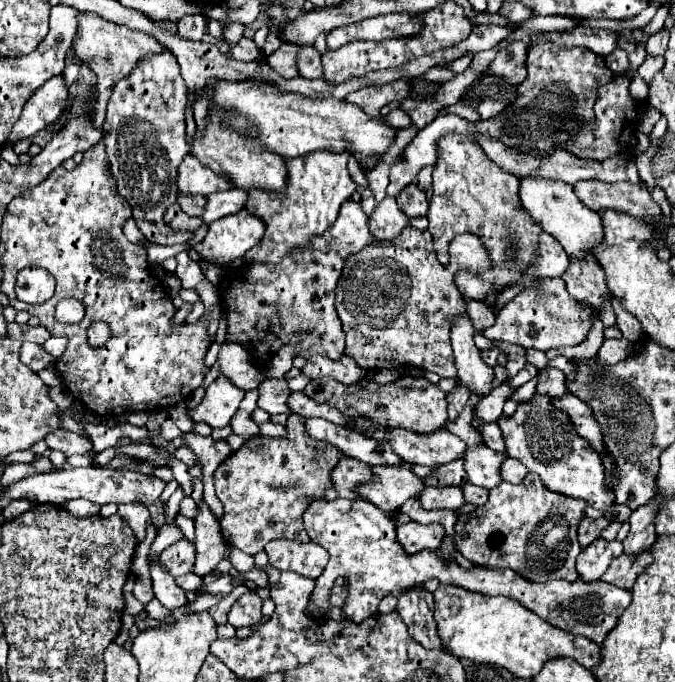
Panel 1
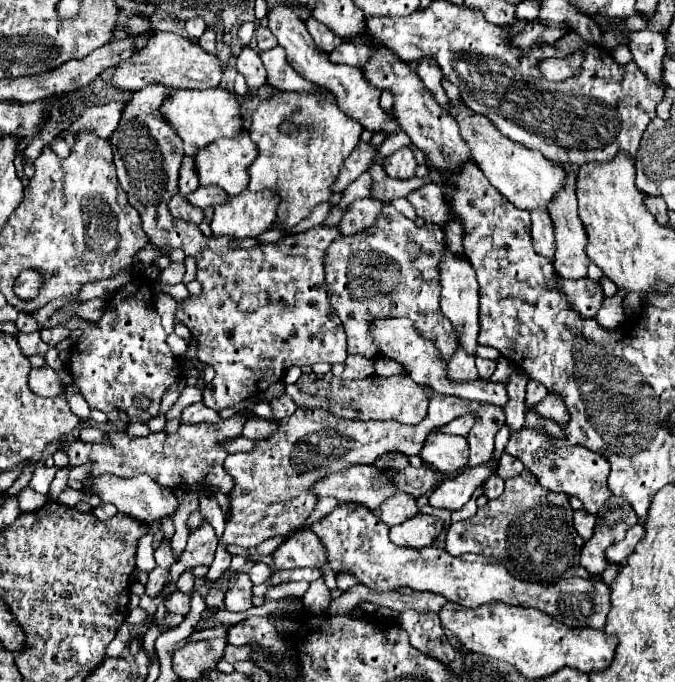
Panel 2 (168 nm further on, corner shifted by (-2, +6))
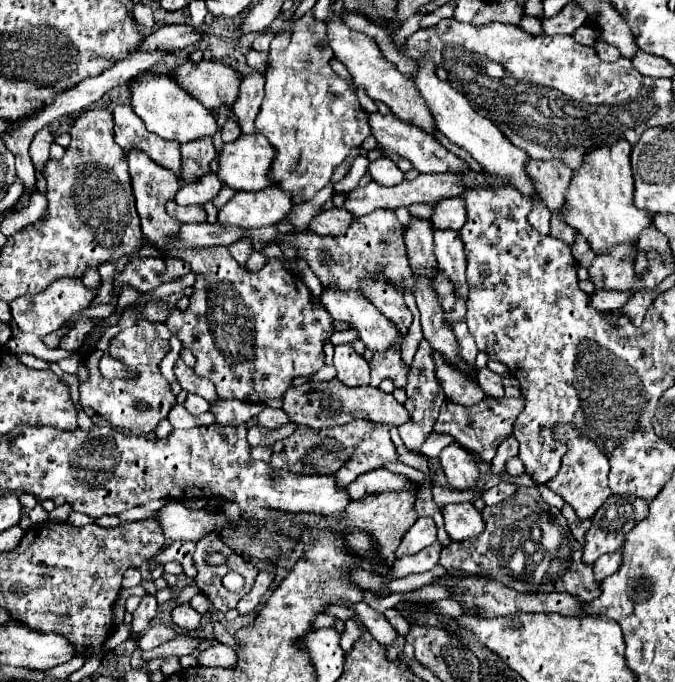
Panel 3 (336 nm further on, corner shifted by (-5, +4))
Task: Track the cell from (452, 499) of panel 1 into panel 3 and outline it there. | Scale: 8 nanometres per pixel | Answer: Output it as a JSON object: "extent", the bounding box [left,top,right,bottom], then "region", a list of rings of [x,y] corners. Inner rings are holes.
{"extent":[442,503,484,541],"region":[[[454,503],[442,509],[444,529],[452,541],[466,541],[484,531],[482,513],[472,503]]]}

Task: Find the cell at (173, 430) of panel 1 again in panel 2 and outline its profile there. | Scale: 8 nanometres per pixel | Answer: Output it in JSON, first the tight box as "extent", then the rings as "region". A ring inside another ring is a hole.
{"extent":[181,403,223,425],"region":[[[193,403],[193,405],[185,407],[183,413],[181,413],[181,425],[193,425],[193,423],[203,423],[203,421],[219,423],[223,419],[221,419],[221,415],[217,411],[209,409],[203,403]]]}

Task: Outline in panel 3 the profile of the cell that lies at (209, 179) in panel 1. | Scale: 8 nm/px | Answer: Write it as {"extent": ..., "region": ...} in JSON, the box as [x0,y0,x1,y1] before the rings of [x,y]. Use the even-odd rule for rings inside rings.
{"extent":[218,135,274,191],"region":[[[240,135],[236,141],[224,145],[218,175],[236,191],[260,191],[274,183],[270,177],[274,155],[274,147],[264,135]]]}

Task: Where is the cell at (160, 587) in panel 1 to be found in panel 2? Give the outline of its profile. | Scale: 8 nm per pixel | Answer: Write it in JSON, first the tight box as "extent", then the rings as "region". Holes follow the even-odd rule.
{"extent":[165,591,189,615],"region":[[[175,591],[165,599],[165,607],[169,609],[169,613],[177,613],[177,615],[187,615],[189,613],[189,595]]]}

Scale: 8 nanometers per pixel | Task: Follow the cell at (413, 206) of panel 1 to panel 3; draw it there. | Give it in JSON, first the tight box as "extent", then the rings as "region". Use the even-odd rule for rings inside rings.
{"extent":[432,199,466,229],"region":[[[444,199],[444,203],[434,205],[434,215],[432,215],[432,225],[434,229],[456,229],[464,227],[466,223],[466,205],[464,199]]]}

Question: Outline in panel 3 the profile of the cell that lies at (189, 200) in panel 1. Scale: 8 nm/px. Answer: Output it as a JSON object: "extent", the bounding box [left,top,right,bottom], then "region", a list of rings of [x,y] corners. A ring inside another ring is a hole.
{"extent":[182,137,216,183],"region":[[[210,137],[196,139],[192,143],[182,143],[182,163],[184,163],[184,181],[192,183],[210,171],[210,163],[216,157],[216,149]]]}

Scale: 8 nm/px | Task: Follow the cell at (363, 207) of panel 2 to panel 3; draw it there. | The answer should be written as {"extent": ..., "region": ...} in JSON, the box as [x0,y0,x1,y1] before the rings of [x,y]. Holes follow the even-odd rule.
{"extent":[308,207,352,235],"region":[[[334,207],[330,211],[320,211],[308,223],[308,231],[316,235],[338,235],[344,231],[344,227],[348,227],[348,223],[352,223],[352,215],[348,215],[344,209]]]}

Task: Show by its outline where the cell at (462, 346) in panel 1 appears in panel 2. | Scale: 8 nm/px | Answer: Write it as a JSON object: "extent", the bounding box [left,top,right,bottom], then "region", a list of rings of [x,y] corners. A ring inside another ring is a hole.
{"extent":[441,251,479,355],"region":[[[445,251],[445,261],[441,263],[441,311],[453,323],[453,329],[459,337],[459,345],[469,353],[477,355],[477,337],[479,337],[479,285],[469,261],[461,261],[459,257],[449,255]]]}

